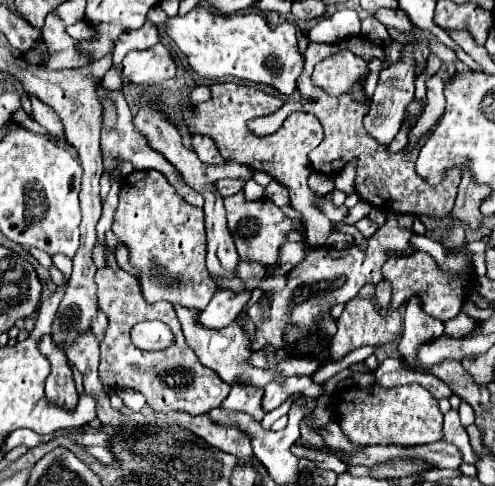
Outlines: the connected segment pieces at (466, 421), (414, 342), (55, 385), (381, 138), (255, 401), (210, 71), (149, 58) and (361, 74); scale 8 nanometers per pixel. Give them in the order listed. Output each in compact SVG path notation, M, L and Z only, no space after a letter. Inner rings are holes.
M461 402L459 418L461 418L461 424L463 424L465 428L471 426L471 424L475 424L475 412L473 412L473 408L471 408L467 402Z
M411 296L405 306L403 336L399 340L399 352L403 358L413 358L419 344L425 344L437 336L443 336L443 322L429 316L423 310L421 296Z
M45 334L39 340L39 350L51 362L51 374L47 376L47 386L45 386L49 402L53 402L59 408L65 406L67 410L73 410L77 406L77 392L75 392L75 382L71 376L67 356L53 346L49 334Z
M405 44L403 52L401 52L401 58L399 62L395 64L389 64L381 70L379 74L379 84L377 84L377 90L371 98L371 104L369 104L369 112L365 114L363 118L363 124L365 124L365 130L369 136L373 136L379 144L387 146L395 134L399 132L401 128L401 118L405 114L405 106L413 100L413 92L415 92L415 80L417 80L417 74L415 74L415 50L413 50L413 44Z
M233 386L231 394L223 400L221 408L233 412L245 412L259 422L265 416L265 412L261 410L261 398L263 390L253 390L253 386Z
M193 8L185 16L173 16L165 22L167 34L187 56L189 66L207 80L235 76L257 84L267 84L285 96L297 90L297 78L305 68L305 56L299 52L297 26L283 22L275 30L259 12L221 16L205 8Z
M155 44L147 50L131 50L123 58L123 66L129 82L145 88L171 80L177 74L177 64L165 44Z
M339 50L315 66L312 81L327 94L341 96L347 94L353 86L361 86L367 76L369 64L363 58L355 56L351 50Z

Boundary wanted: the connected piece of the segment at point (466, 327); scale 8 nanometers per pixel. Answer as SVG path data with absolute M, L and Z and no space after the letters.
M461 310L457 314L457 318L445 322L445 334L447 336L457 336L457 338L459 336L467 336L475 328L475 324L477 324L477 320L471 318L465 310Z

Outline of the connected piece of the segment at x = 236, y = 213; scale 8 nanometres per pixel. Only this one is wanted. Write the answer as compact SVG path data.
M243 190L225 198L225 210L227 210L229 232L233 236L233 242L237 246L241 260L243 262L257 262L265 268L279 262L279 248L289 242L287 234L295 232L297 228L303 226L301 220L287 218L283 214L283 210L279 206L275 206L273 200L269 200L269 198L261 198L261 200L255 200L255 202L245 200Z

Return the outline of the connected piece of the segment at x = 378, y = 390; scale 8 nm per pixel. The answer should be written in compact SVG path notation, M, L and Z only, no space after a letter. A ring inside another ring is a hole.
M377 384L367 388L345 388L333 398L339 426L345 436L357 444L397 444L397 446L417 446L437 442L443 436L443 416L439 412L437 400L419 384L407 384L399 388L385 390Z

